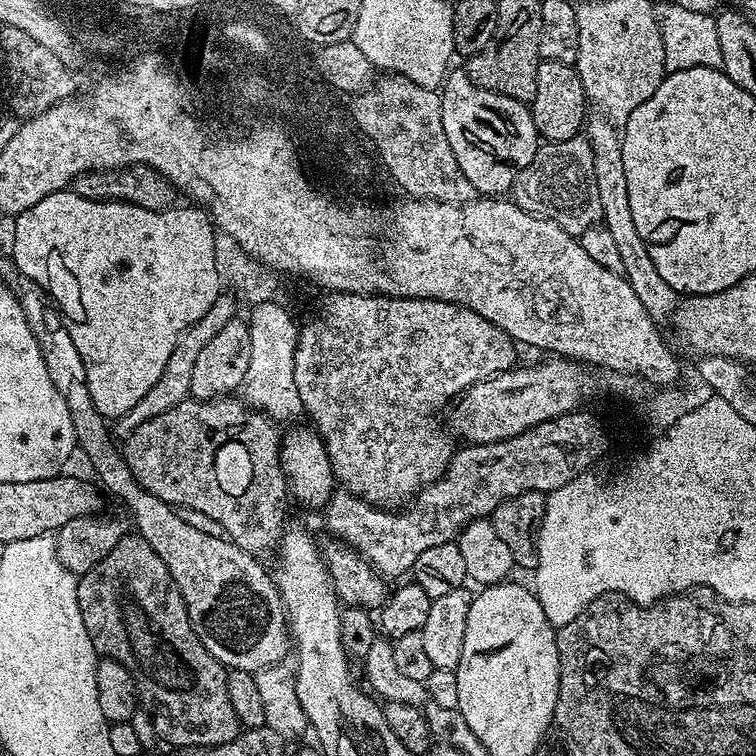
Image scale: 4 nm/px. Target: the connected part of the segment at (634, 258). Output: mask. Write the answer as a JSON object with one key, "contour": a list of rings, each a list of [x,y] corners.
{"contour":[[[593,114],[593,116],[589,115],[586,120],[586,138],[594,150],[594,180],[598,182],[598,196],[602,198],[602,212],[604,214],[602,223],[604,227],[610,230],[610,235],[614,238],[615,244],[618,245],[624,267],[622,275],[625,280],[630,282],[634,294],[638,294],[638,302],[642,302],[642,306],[648,308],[648,315],[657,322],[663,321],[663,316],[664,319],[671,317],[672,313],[676,311],[678,293],[672,289],[670,282],[666,282],[666,278],[662,278],[662,274],[658,274],[658,266],[654,266],[654,258],[650,258],[650,250],[646,246],[646,242],[642,242],[642,238],[634,226],[634,217],[630,215],[630,193],[626,191],[626,169],[622,167],[621,133],[618,131],[617,125],[610,123],[607,118]]]}

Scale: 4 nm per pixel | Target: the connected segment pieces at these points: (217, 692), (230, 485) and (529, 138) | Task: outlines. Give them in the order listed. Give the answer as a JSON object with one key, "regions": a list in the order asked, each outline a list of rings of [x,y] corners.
{"regions":[[[[125,534],[118,546],[114,546],[114,550],[94,566],[94,570],[79,577],[76,589],[82,622],[86,622],[90,642],[101,657],[130,670],[136,683],[139,707],[148,712],[154,730],[164,744],[173,744],[173,749],[179,750],[234,742],[242,726],[238,722],[238,714],[234,714],[234,706],[230,706],[230,694],[226,694],[229,669],[220,664],[218,658],[202,646],[198,634],[194,634],[194,626],[188,617],[188,603],[182,598],[174,578],[170,578],[166,562],[154,554],[154,546],[150,546],[150,542],[138,534]]],[[[189,398],[166,410],[166,414],[158,414],[158,418],[150,418],[150,422],[142,422],[129,432],[123,441],[122,455],[140,487],[177,509],[193,508],[214,518],[224,527],[227,539],[260,558],[263,552],[271,553],[279,545],[286,527],[284,507],[290,501],[288,477],[284,475],[280,461],[282,432],[275,426],[273,417],[248,407],[240,398]]],[[[452,70],[445,76],[440,92],[440,105],[442,106],[442,130],[446,130],[446,142],[450,142],[450,150],[454,150],[454,158],[458,158],[458,166],[462,166],[462,174],[466,174],[466,178],[470,178],[470,186],[474,186],[477,193],[484,198],[500,198],[511,193],[514,178],[518,178],[518,174],[522,170],[526,170],[526,166],[530,166],[530,162],[534,162],[536,157],[538,137],[531,107],[523,100],[506,98],[506,94],[498,94],[494,90],[482,90],[482,86],[474,86],[474,82],[470,82],[468,73],[464,70],[460,70],[460,72]]]]}

